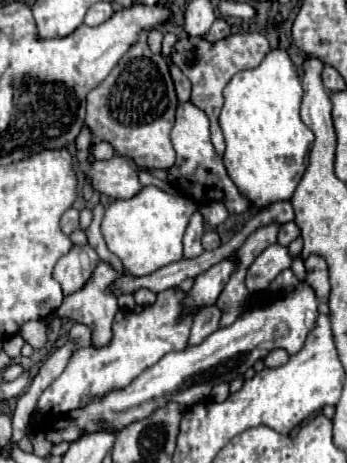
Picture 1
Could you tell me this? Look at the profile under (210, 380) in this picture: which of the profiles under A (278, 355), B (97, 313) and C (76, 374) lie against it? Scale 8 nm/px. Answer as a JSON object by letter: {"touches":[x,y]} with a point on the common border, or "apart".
{"A":{"touches":[277,347]},"B":"apart","C":{"touches":[123,387]}}

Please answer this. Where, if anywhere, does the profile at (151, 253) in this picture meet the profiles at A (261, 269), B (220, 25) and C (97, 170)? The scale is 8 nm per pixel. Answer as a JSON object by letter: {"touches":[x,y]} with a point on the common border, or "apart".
{"A":"apart","B":"apart","C":{"touches":[129,197]}}

